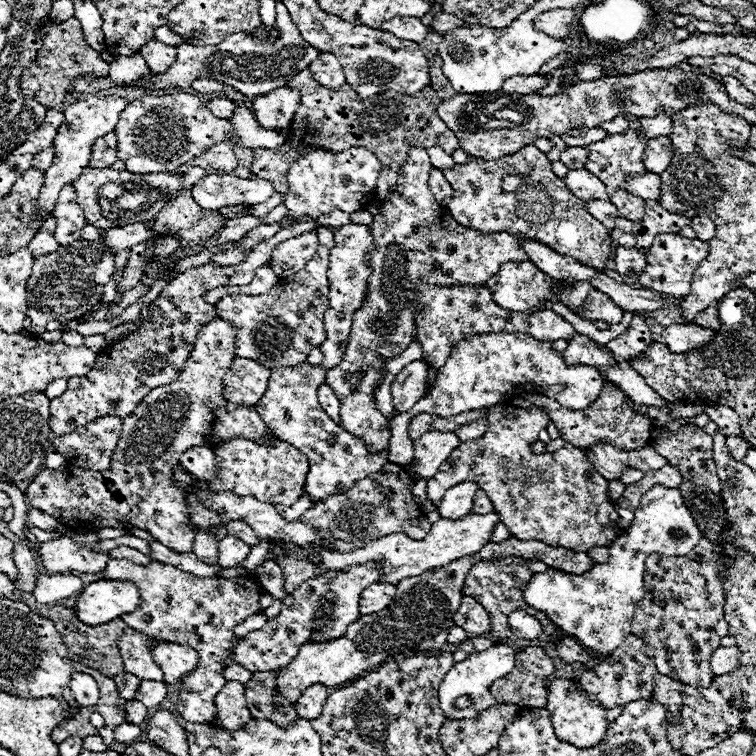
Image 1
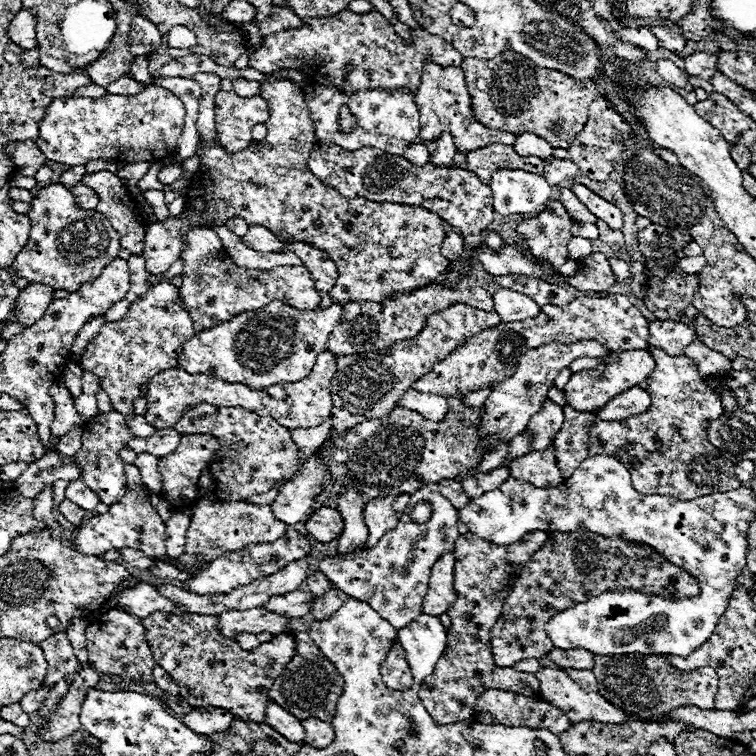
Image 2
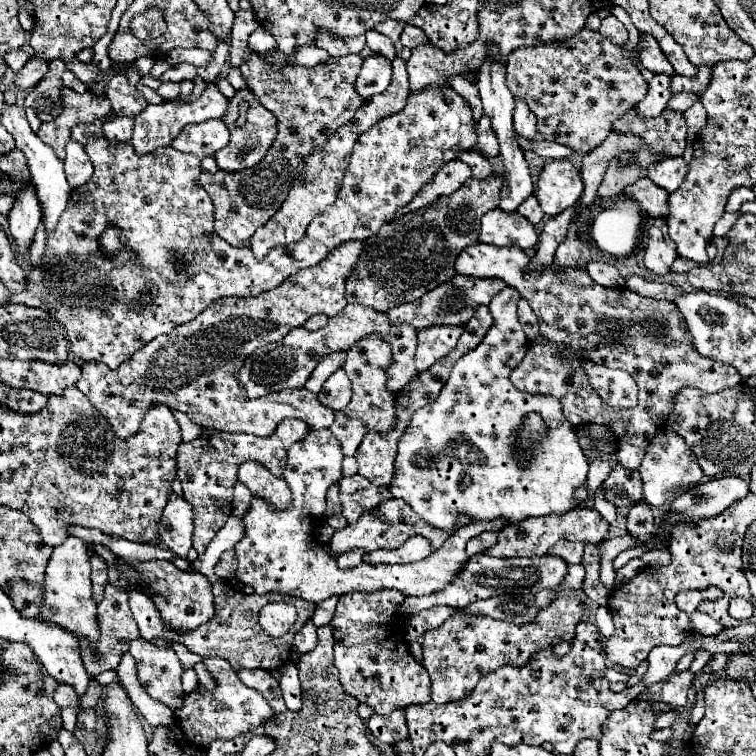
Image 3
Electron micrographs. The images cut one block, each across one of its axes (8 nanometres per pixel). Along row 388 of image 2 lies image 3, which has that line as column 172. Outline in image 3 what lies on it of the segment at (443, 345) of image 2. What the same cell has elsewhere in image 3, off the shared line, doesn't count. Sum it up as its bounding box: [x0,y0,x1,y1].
[76,242,362,438]

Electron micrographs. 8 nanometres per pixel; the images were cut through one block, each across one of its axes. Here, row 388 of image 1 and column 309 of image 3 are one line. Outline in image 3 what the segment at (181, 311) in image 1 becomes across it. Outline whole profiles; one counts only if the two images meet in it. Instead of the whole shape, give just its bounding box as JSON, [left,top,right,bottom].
[198,50,364,248]

